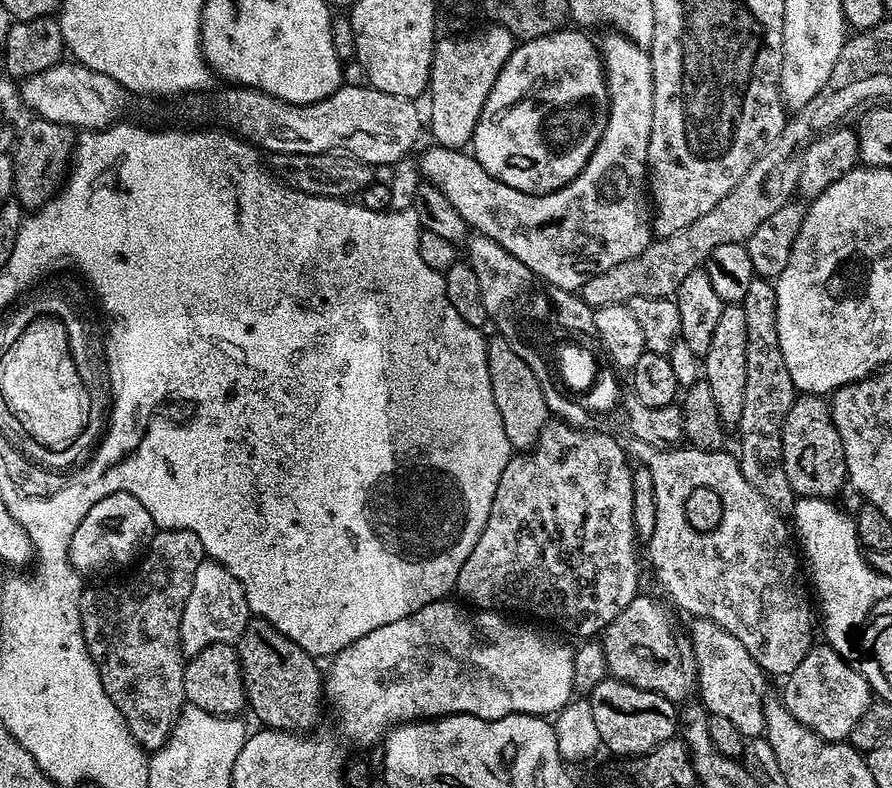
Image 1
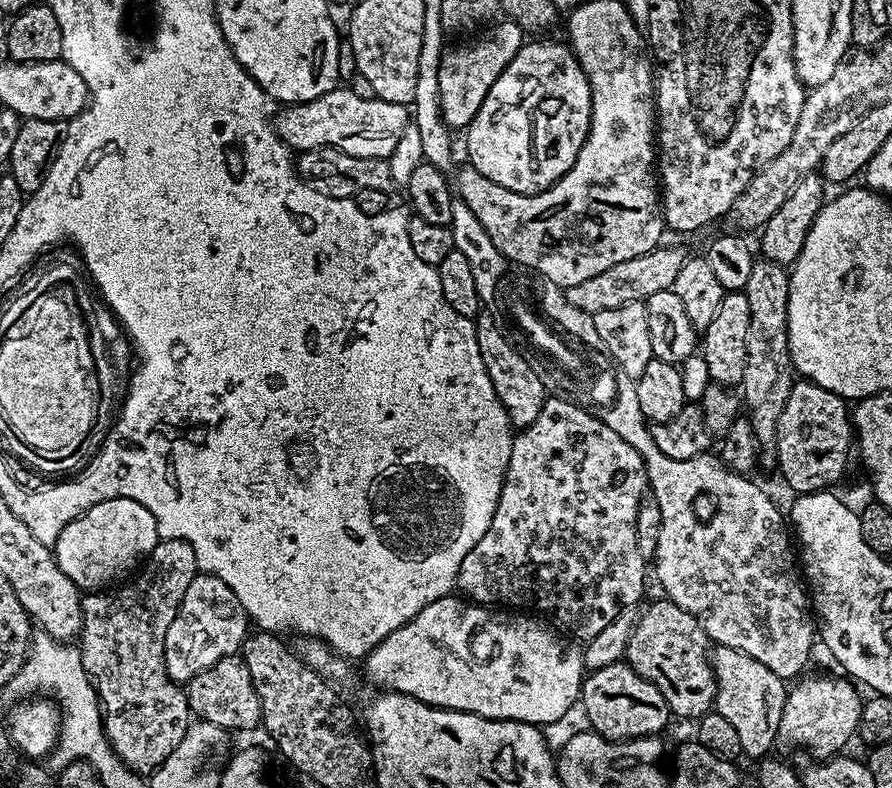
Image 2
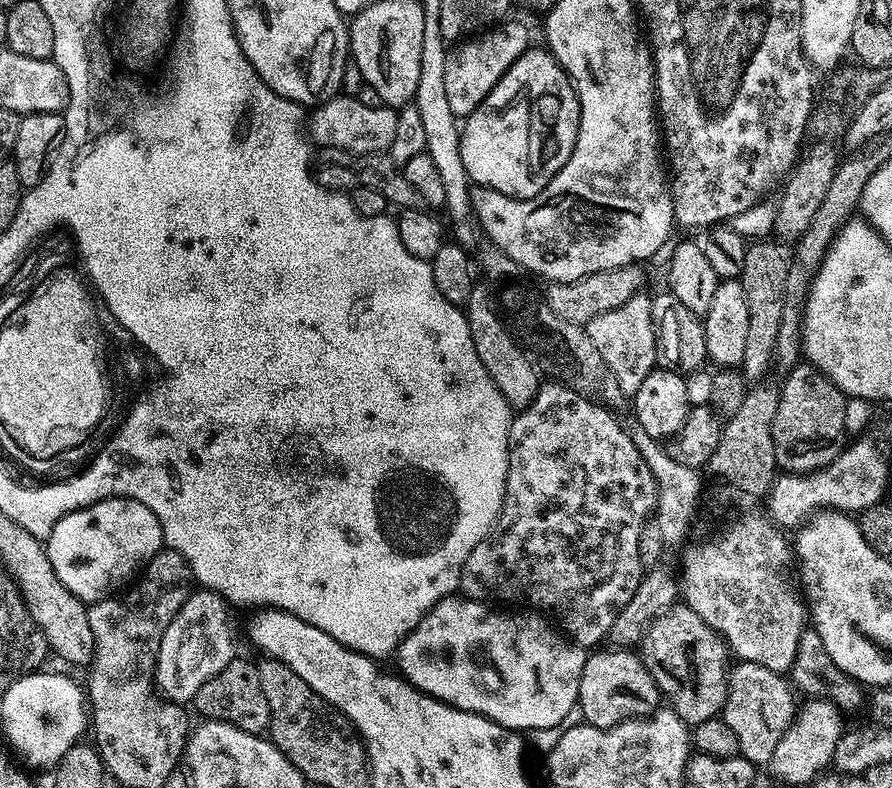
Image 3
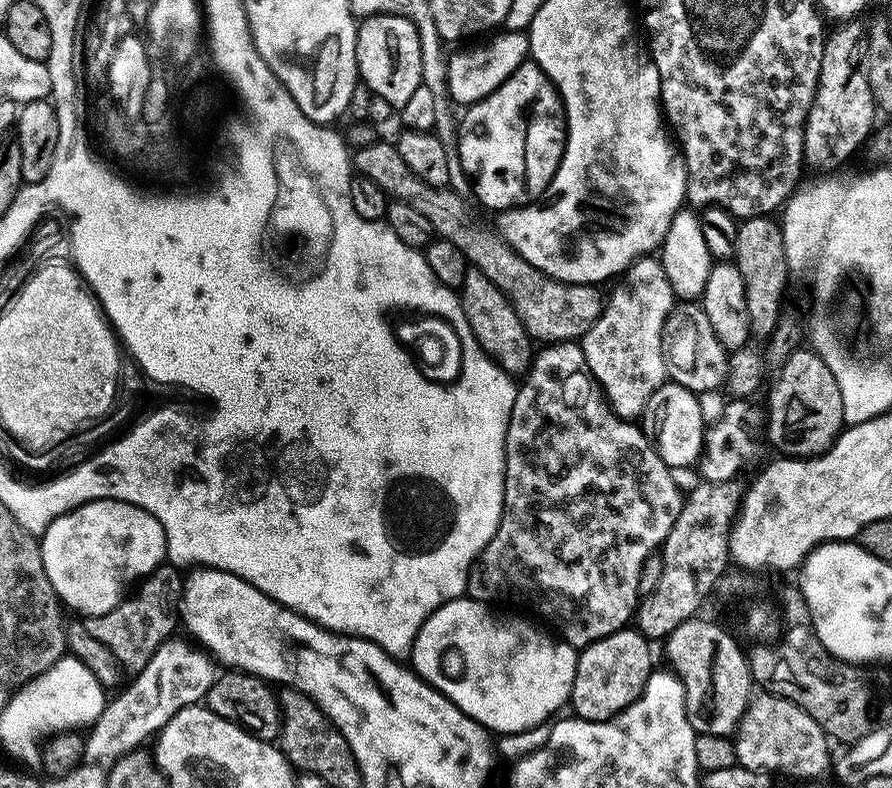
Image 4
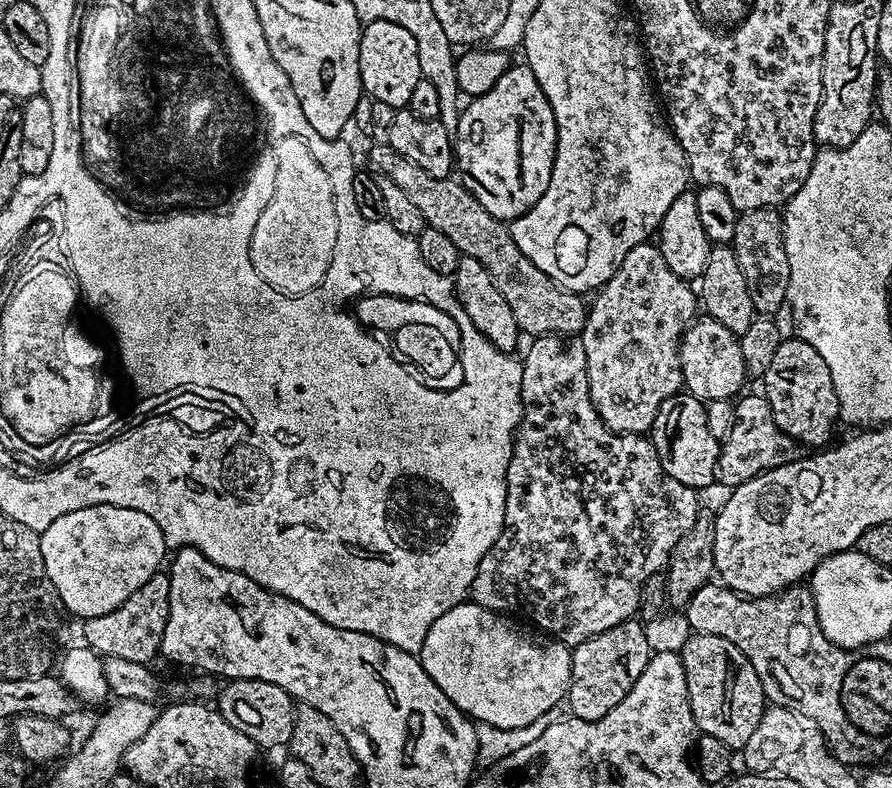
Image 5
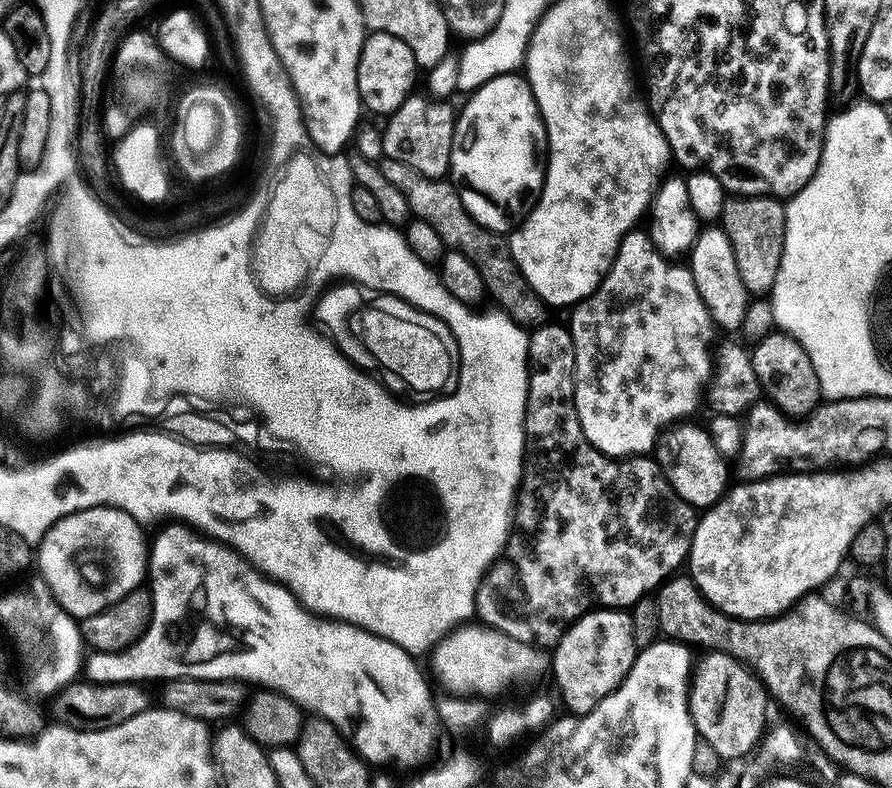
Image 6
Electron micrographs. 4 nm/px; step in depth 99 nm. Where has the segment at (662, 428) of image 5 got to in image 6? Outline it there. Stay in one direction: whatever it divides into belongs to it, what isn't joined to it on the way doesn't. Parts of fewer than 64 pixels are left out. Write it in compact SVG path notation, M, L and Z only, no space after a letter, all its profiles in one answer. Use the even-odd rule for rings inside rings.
M680 422L667 430L661 431L659 443L664 444L664 452L672 456L672 465L666 468L670 486L687 504L697 510L707 510L720 501L730 481L730 464L725 457L718 454L714 442L708 437L707 427L692 422ZM672 428L672 429L671 429ZM669 431L669 432L668 432Z

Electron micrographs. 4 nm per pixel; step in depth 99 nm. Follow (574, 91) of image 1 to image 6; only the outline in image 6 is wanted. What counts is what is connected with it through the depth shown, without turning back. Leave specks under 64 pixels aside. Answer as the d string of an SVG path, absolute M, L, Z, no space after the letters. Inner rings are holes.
M520 74L495 76L465 100L468 101L465 102L464 109L461 112L459 109L455 117L456 133L452 139L450 176L469 214L484 228L497 234L504 234L528 215L528 211L536 203L541 188L544 187L546 171L542 163L542 145L546 140L544 119L540 116L540 107L532 93L532 87Z

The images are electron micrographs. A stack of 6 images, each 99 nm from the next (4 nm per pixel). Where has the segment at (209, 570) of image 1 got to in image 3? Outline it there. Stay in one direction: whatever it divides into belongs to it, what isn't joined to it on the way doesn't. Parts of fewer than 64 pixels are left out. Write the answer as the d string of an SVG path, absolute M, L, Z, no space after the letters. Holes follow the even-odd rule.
M211 587L193 591L178 610L174 622L162 634L162 646L156 655L154 688L165 701L181 706L195 701L198 690L214 678L231 660L237 659L236 644L232 641L232 628L228 625L229 601Z

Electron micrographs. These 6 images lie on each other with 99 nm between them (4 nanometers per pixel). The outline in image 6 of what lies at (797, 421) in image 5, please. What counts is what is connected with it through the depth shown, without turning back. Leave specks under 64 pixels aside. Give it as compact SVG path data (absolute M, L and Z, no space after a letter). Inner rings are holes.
M774 330L759 341L755 348L750 354L752 365L767 399L789 418L804 418L816 412L822 400L820 382L814 362L810 362L799 342L783 331Z

